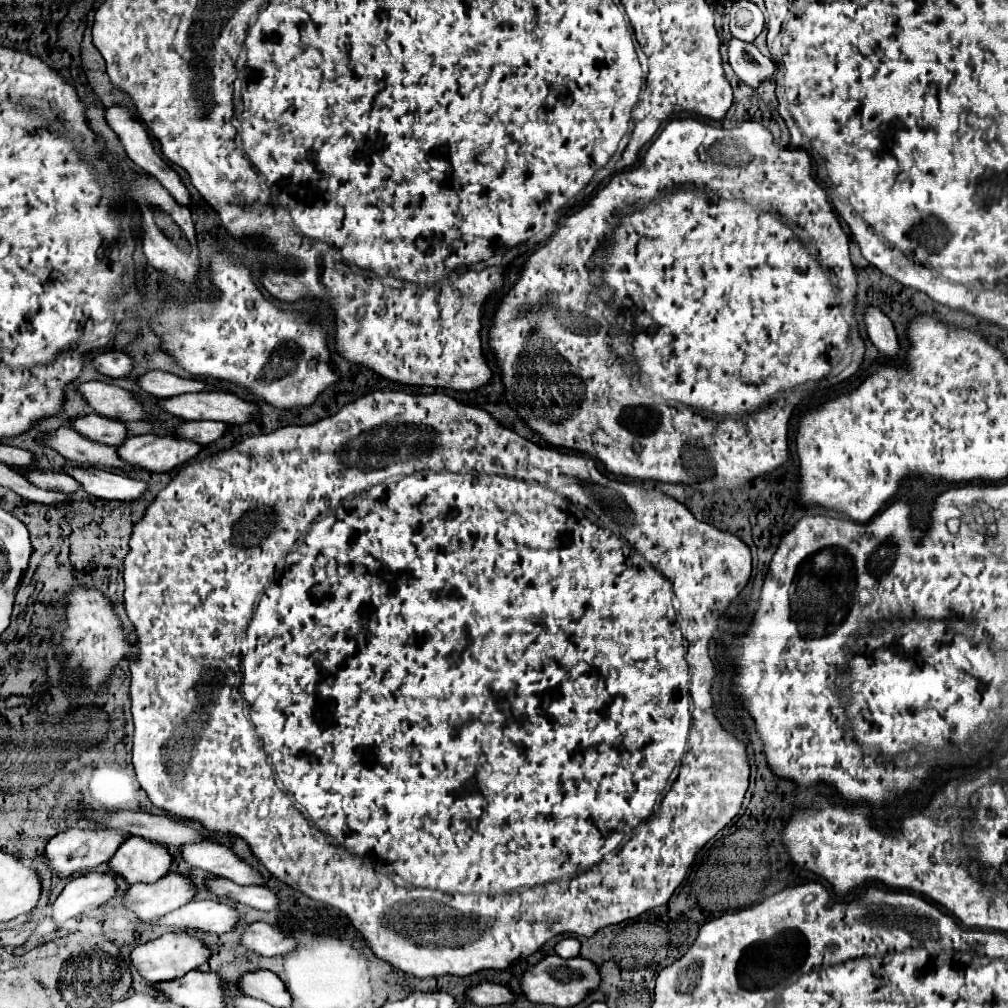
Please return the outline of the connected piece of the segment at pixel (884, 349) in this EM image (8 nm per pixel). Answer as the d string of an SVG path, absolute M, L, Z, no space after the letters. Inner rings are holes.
M868 306L864 312L864 322L866 322L866 330L868 330L868 336L874 342L874 346L882 354L894 358L898 352L898 340L896 340L896 332L894 332L894 326L888 320L888 316L880 308Z

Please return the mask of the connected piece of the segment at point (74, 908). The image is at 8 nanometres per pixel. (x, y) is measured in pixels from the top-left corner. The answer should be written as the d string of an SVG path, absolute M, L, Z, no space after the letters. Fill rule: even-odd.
M84 872L70 878L58 900L52 904L52 918L60 926L64 920L90 912L116 896L118 884L112 872Z

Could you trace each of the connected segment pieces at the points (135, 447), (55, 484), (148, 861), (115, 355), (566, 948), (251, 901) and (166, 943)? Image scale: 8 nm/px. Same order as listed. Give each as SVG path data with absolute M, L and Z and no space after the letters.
M132 436L120 448L118 454L130 466L150 472L170 472L172 468L194 460L202 452L202 444L186 440L182 436Z
M34 470L34 472L28 472L26 476L38 488L46 488L46 490L56 490L56 492L72 494L72 492L76 492L80 488L78 480L74 480L66 472L38 472L38 470Z
M130 836L110 860L112 872L122 874L130 884L156 882L170 870L172 864L174 856L166 844L150 842L140 836Z
M110 350L110 352L98 354L94 358L94 368L100 374L106 374L110 378L128 378L134 368L134 360L126 352L120 352L120 350L112 352Z
M564 938L556 944L556 954L562 958L576 958L580 956L580 942L576 938Z
M216 878L216 880L206 880L206 886L216 894L224 896L232 904L244 904L252 906L256 910L276 910L282 900L278 894L268 890L266 886L238 886L226 878Z
M178 930L178 932L168 932L158 940L146 942L142 946L136 946L132 950L132 962L138 964L140 974L150 980L150 982L162 982L162 980L174 980L182 978L182 974L206 964L212 958L214 950L204 944L202 936L194 930Z

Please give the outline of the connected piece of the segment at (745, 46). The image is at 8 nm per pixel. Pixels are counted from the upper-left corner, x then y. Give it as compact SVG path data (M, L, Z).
M732 38L728 46L728 60L736 76L750 88L758 88L764 80L772 78L776 64L758 52L754 44Z

